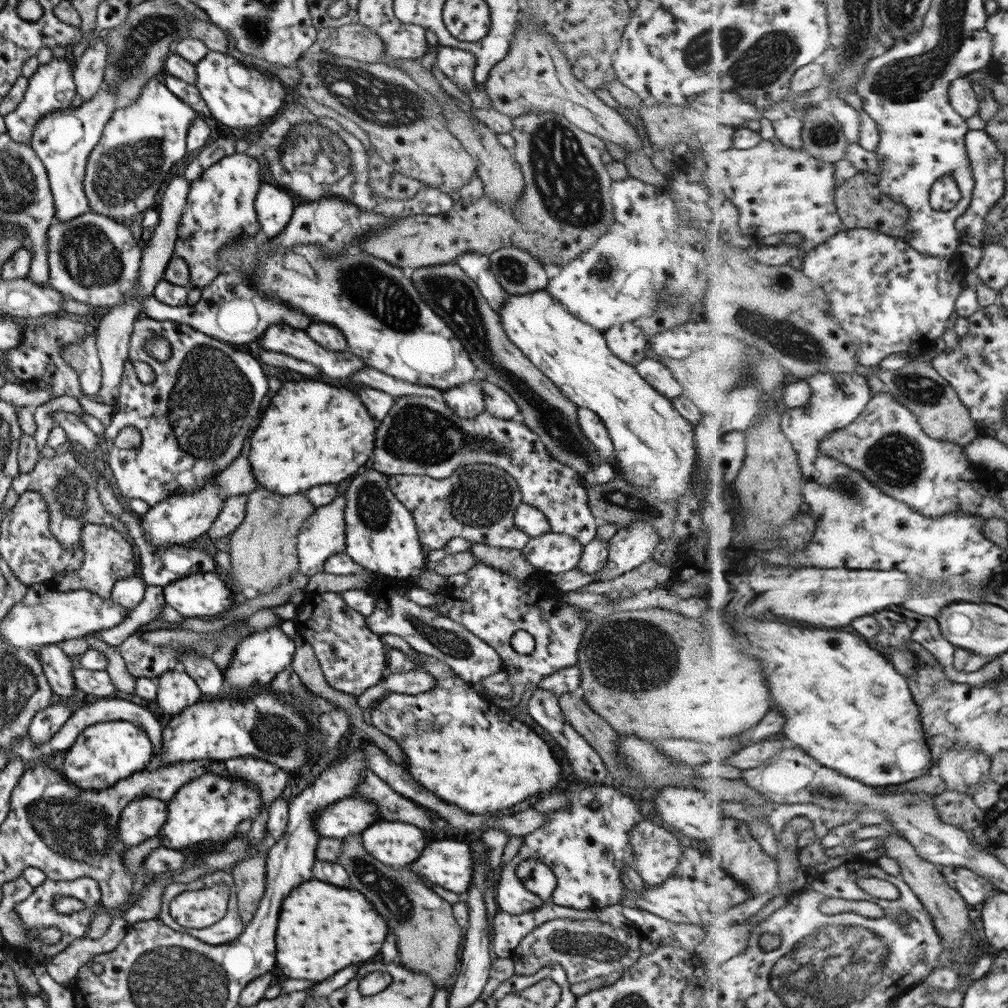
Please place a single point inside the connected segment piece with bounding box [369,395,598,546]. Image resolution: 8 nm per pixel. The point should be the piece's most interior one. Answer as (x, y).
(419, 435)

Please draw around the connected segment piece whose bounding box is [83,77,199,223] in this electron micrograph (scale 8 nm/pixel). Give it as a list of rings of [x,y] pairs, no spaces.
[[[154,77],[145,82],[145,86],[141,88],[141,92],[133,104],[115,108],[109,120],[104,124],[101,138],[85,162],[83,193],[87,197],[90,212],[129,223],[137,220],[143,211],[153,208],[155,193],[159,190],[161,182],[165,180],[165,174],[173,163],[186,152],[184,138],[187,128],[198,116],[199,114]]]

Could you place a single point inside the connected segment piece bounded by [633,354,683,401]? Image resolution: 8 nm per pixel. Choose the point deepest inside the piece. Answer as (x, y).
(653, 372)

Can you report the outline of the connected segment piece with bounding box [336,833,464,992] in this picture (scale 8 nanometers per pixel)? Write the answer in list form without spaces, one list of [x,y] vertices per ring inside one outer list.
[[[360,833],[347,835],[340,841],[340,850],[336,857],[336,864],[339,864],[349,874],[349,888],[357,890],[359,894],[363,894],[365,900],[371,902],[371,906],[375,906],[373,910],[385,920],[387,934],[395,936],[395,948],[397,948],[399,964],[403,968],[413,970],[413,972],[421,972],[421,974],[431,976],[435,981],[434,990],[447,989],[447,992],[449,992],[451,986],[445,986],[443,983],[447,982],[451,974],[455,972],[464,934],[463,930],[455,922],[451,910],[452,905],[436,896],[435,892],[430,889],[430,886],[421,881],[421,878],[413,874],[407,866],[394,868],[374,860],[363,849]]]

